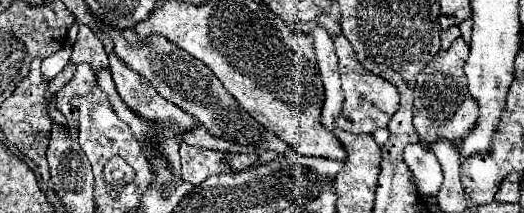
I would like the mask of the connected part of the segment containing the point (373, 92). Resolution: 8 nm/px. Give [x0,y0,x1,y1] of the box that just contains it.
[335,33,399,133]

